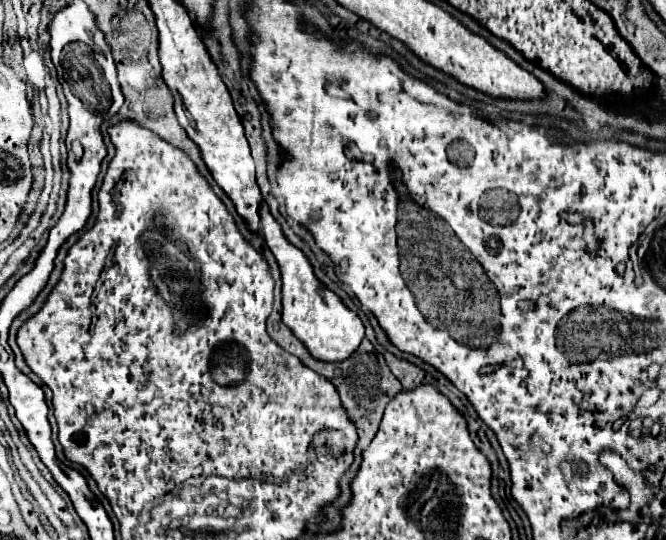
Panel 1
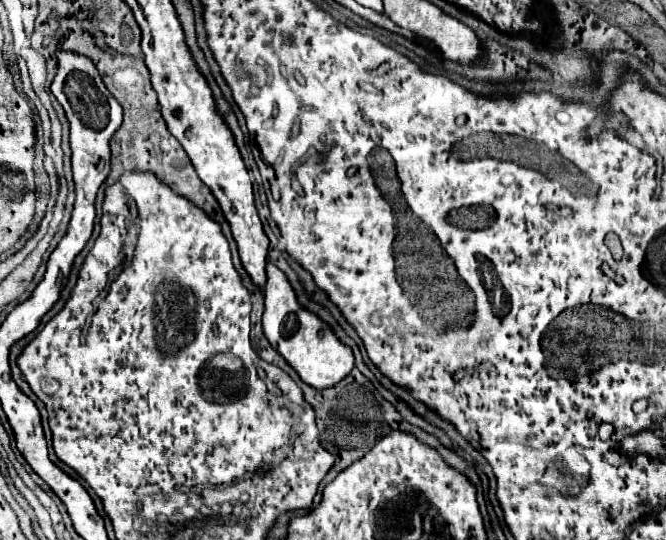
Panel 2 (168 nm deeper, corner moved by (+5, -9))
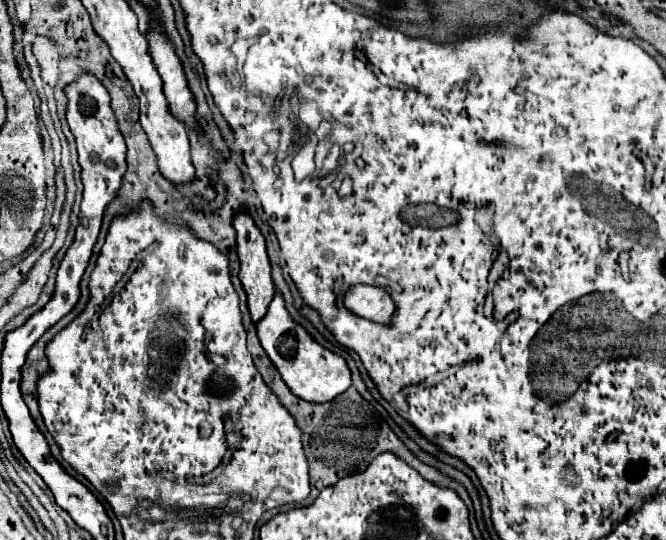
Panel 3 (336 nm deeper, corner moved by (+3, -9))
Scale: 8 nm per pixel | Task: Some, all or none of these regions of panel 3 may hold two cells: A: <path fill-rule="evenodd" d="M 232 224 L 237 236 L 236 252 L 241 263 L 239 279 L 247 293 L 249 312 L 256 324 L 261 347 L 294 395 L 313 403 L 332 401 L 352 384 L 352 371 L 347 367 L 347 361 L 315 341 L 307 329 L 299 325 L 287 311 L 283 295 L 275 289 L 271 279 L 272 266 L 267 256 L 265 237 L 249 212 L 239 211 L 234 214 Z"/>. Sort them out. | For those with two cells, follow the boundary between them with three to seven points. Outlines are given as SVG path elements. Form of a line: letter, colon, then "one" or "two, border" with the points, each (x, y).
A: two, border (275, 289), (270, 303), (256, 324)

